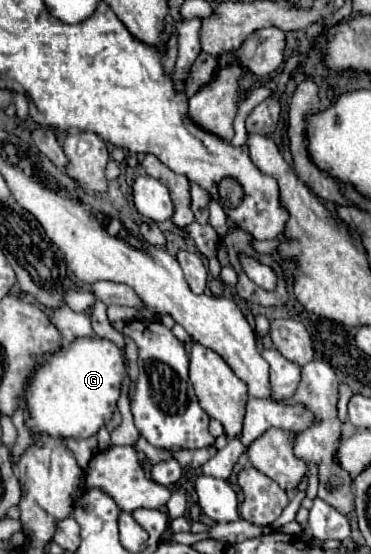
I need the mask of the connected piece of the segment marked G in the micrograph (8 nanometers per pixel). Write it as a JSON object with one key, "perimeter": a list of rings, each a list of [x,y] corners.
{"perimeter":[[[79,338],[57,350],[29,380],[25,392],[29,430],[35,434],[47,432],[55,438],[87,438],[97,434],[117,406],[123,376],[123,356],[119,348],[105,338]]]}

